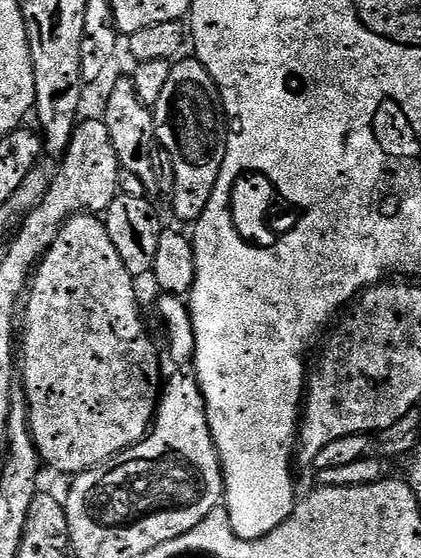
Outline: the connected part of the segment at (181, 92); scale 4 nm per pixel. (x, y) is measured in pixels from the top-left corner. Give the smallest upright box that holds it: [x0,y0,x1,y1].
[153,60,229,167]

